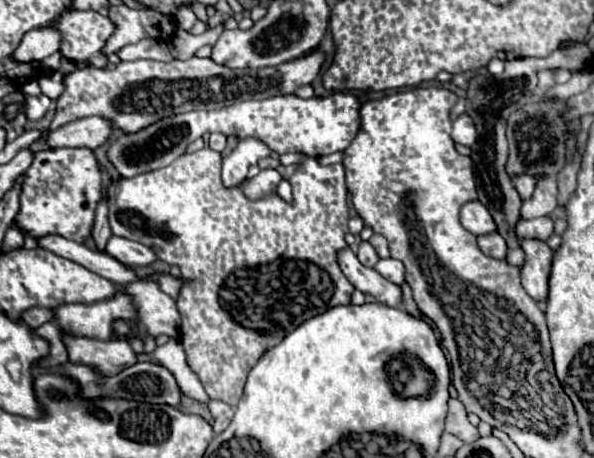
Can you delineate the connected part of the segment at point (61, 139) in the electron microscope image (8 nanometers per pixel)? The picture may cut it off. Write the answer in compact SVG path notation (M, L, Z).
M90 116L80 118L74 122L64 124L60 130L54 130L46 136L46 144L50 148L60 146L88 146L98 148L110 140L114 132L114 122L104 116Z

